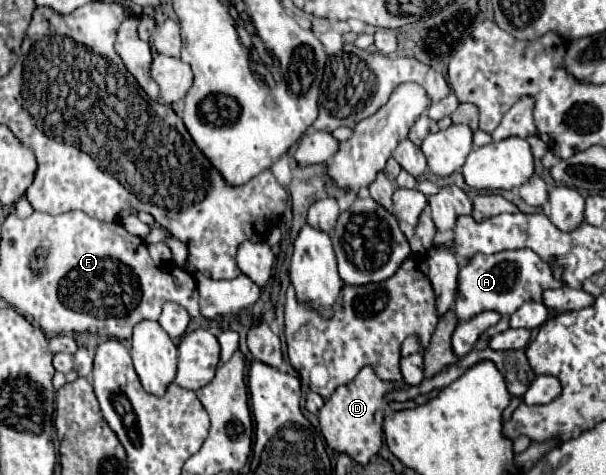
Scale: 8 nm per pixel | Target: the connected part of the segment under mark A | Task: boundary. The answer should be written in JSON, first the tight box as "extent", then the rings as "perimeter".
{"extent":[454,249,564,321],"perimeter":[[[530,249],[476,255],[468,265],[460,267],[454,313],[460,321],[468,321],[486,309],[498,311],[500,315],[512,315],[512,311],[516,311],[522,303],[542,301],[542,293],[556,287],[564,287],[564,281],[554,279],[550,265]]]}

